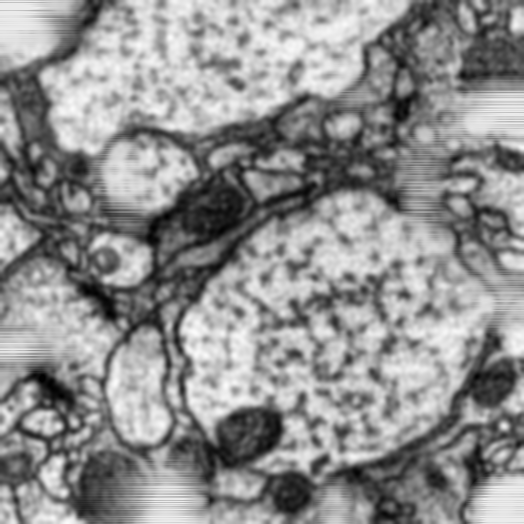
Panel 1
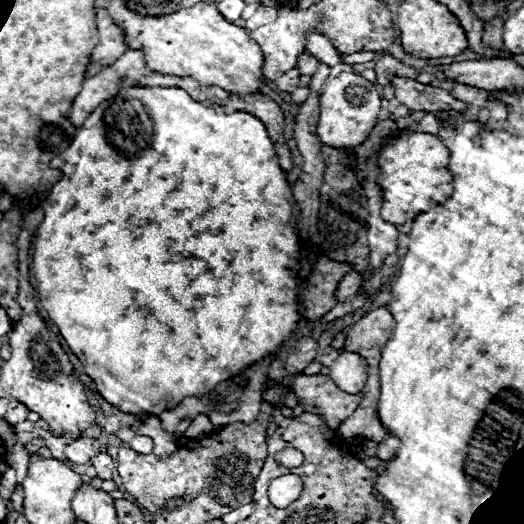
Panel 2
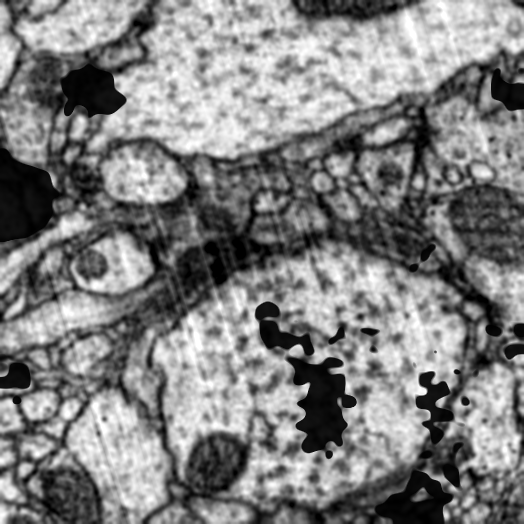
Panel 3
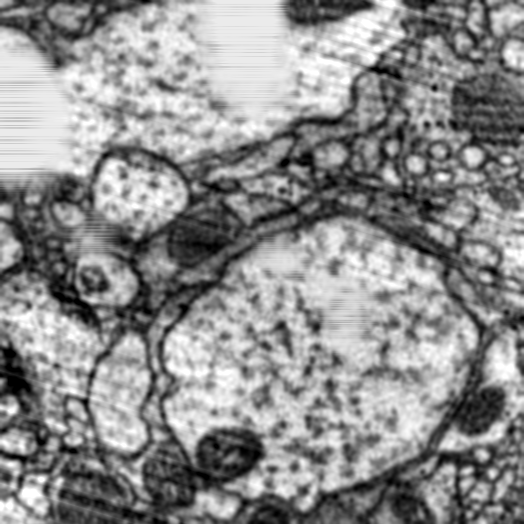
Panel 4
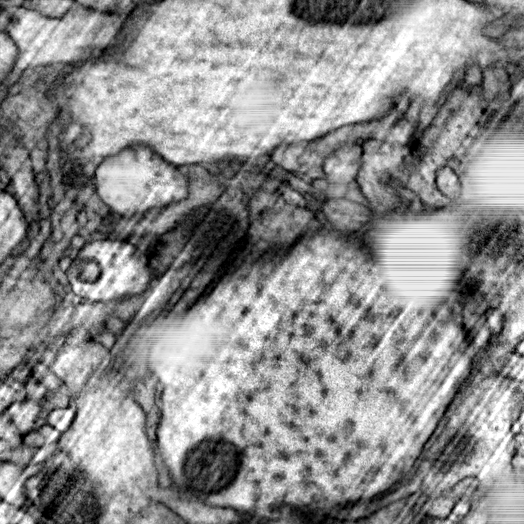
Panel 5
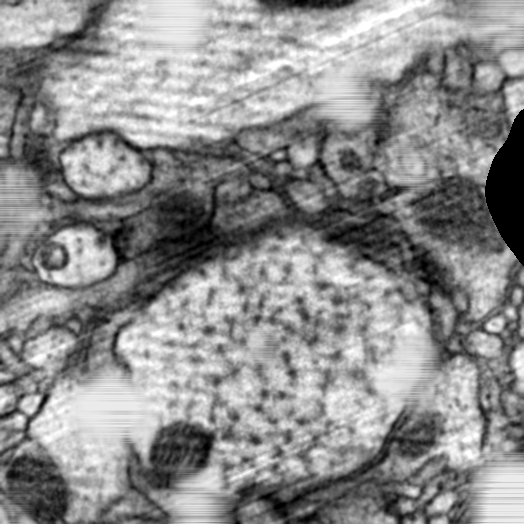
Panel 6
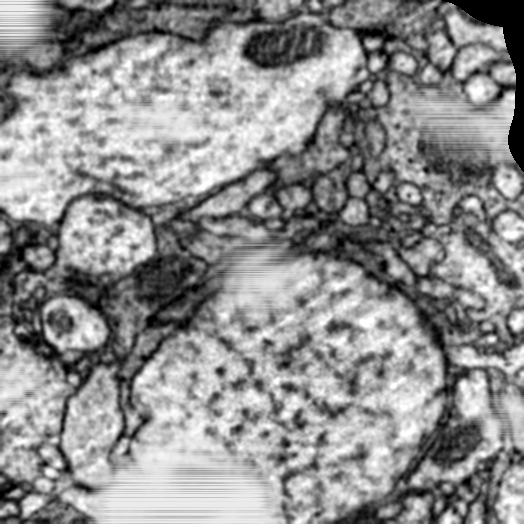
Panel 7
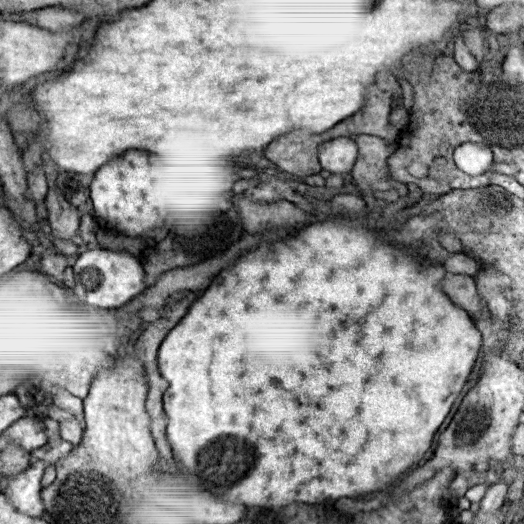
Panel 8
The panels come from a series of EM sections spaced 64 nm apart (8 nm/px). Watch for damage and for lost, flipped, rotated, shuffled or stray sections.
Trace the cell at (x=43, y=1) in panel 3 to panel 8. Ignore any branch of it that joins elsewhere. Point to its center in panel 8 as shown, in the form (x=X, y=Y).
(x=53, y=20)

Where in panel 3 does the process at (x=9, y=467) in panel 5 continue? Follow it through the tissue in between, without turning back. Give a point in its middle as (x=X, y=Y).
(x=5, y=485)

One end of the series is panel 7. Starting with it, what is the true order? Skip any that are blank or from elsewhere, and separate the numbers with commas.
7, 4, 1, 8, 2, 5, 6, 3

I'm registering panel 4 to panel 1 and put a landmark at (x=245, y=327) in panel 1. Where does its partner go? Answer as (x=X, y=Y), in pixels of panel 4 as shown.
(x=228, y=352)

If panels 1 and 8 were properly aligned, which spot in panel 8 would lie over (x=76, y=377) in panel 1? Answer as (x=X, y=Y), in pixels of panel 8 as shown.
(x=57, y=394)

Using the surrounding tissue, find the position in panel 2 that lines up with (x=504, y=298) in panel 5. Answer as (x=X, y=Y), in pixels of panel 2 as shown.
(x=157, y=461)

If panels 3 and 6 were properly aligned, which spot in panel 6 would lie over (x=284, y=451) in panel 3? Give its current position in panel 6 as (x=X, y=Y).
(x=246, y=443)

